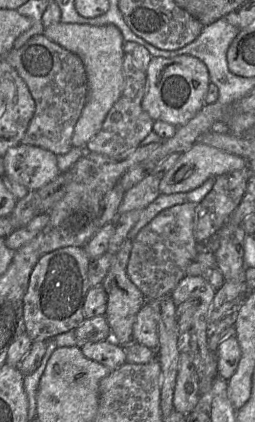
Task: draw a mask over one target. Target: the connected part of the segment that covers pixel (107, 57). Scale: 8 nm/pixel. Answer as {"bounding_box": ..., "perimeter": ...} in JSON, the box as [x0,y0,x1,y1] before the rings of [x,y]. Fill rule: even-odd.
{"bounding_box":[43,22,124,147],"perimeter":[[[59,22],[45,28],[43,34],[66,50],[78,55],[86,68],[88,77],[87,99],[71,139],[73,147],[84,147],[101,130],[108,112],[123,91],[124,38],[121,31],[112,24],[98,27],[88,24]]]}

